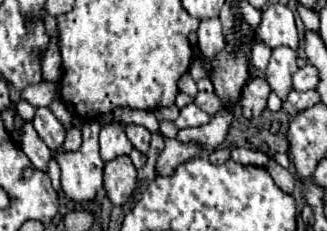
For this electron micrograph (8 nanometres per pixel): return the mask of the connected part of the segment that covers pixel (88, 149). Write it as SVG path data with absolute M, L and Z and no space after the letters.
M97 120L85 122L83 146L77 152L61 152L55 156L61 166L61 190L67 200L91 202L103 188L103 160L99 156L99 130Z

